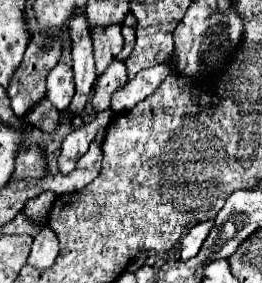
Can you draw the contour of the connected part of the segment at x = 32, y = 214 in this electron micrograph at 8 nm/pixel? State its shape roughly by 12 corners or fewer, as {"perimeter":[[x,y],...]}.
{"perimeter":[[56,194],[30,198],[22,212],[30,222],[44,224]]}

